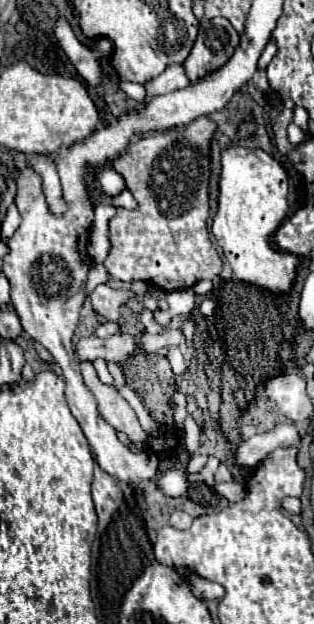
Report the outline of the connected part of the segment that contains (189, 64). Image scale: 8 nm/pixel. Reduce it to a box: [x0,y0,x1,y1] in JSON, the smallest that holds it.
[184,17,238,83]

